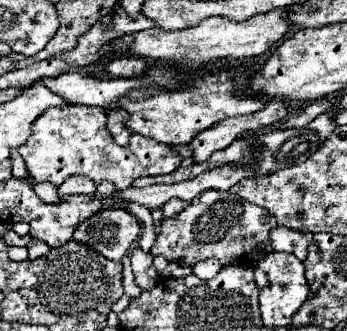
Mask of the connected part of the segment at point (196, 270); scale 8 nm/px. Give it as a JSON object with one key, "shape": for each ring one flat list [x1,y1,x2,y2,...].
{"shape":[[207,259,193,267,193,275,197,275,199,279,211,279,219,273,219,269,221,269,221,263,217,259]]}

